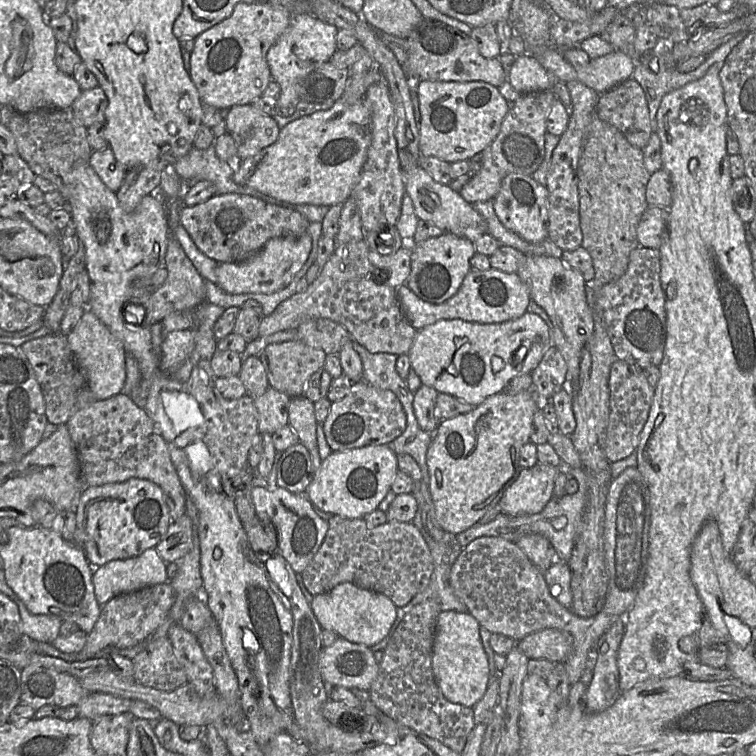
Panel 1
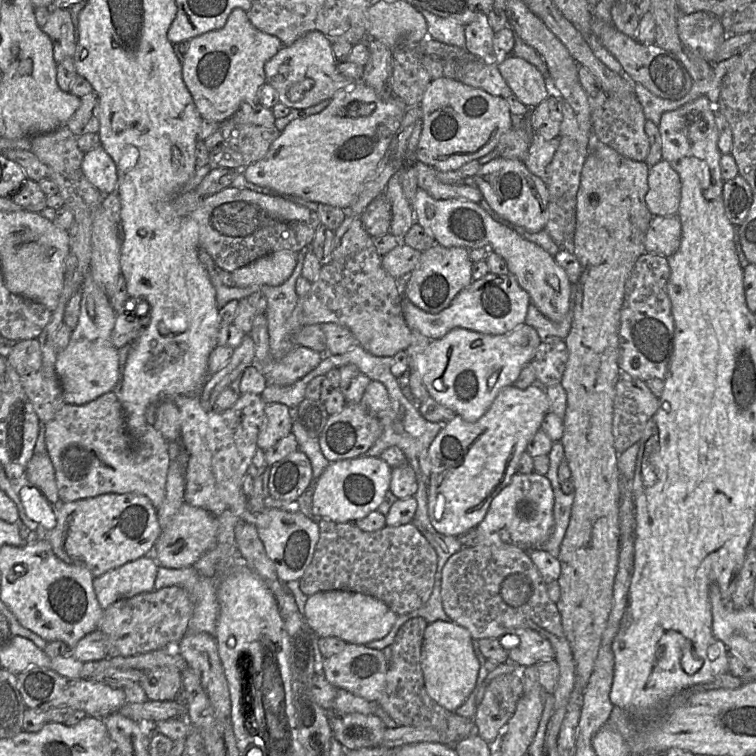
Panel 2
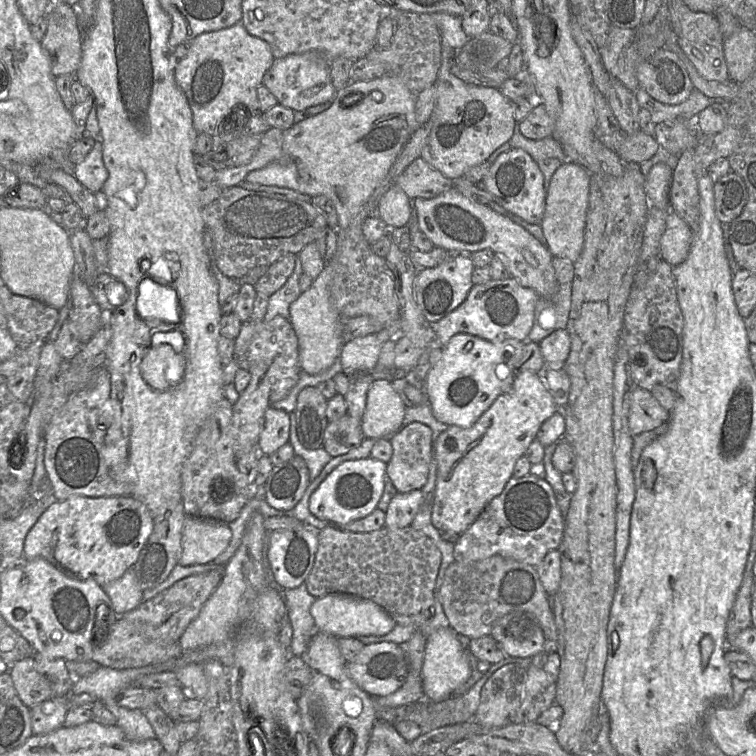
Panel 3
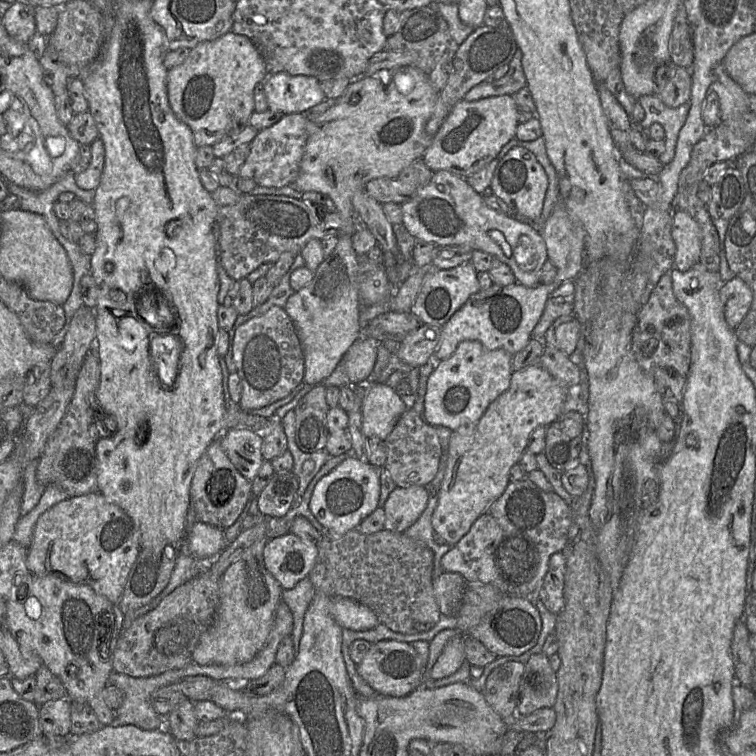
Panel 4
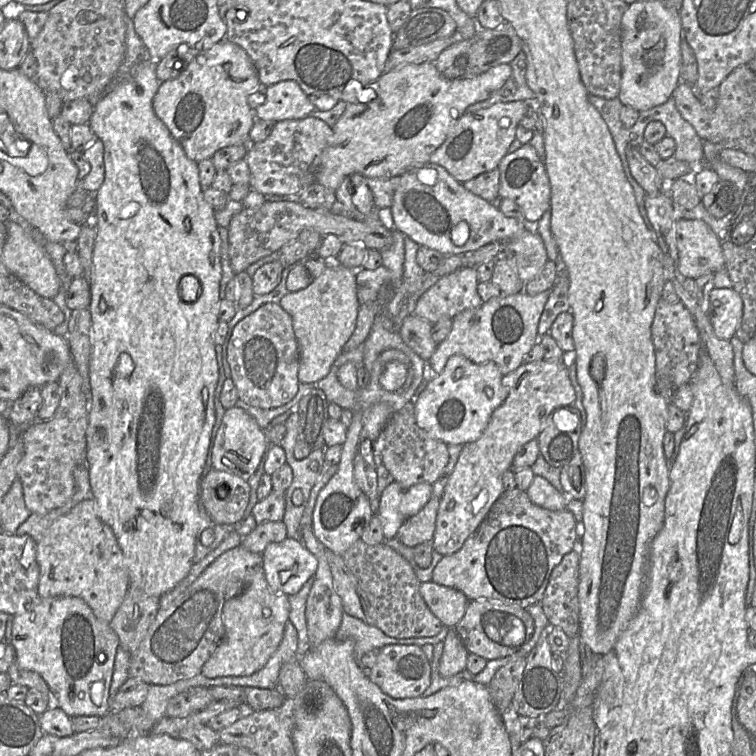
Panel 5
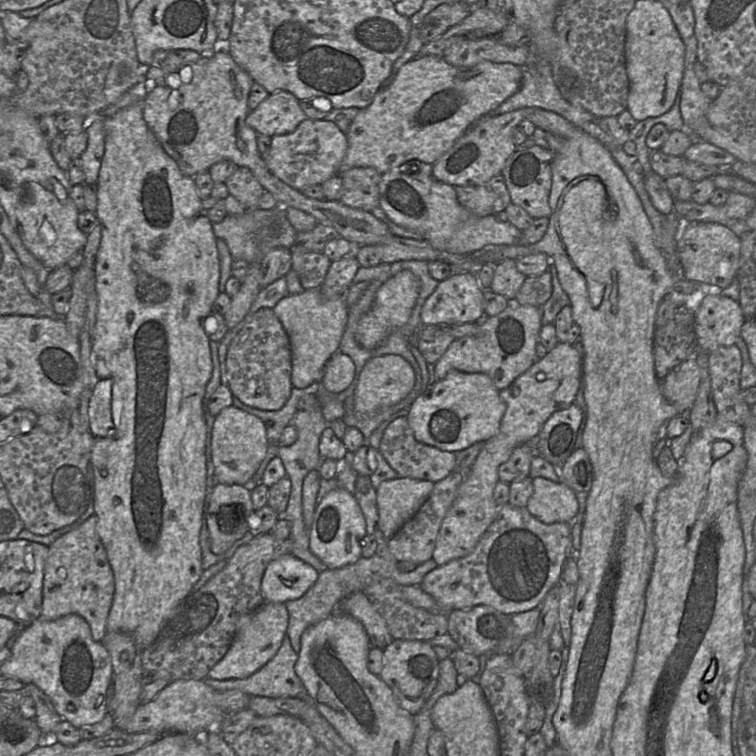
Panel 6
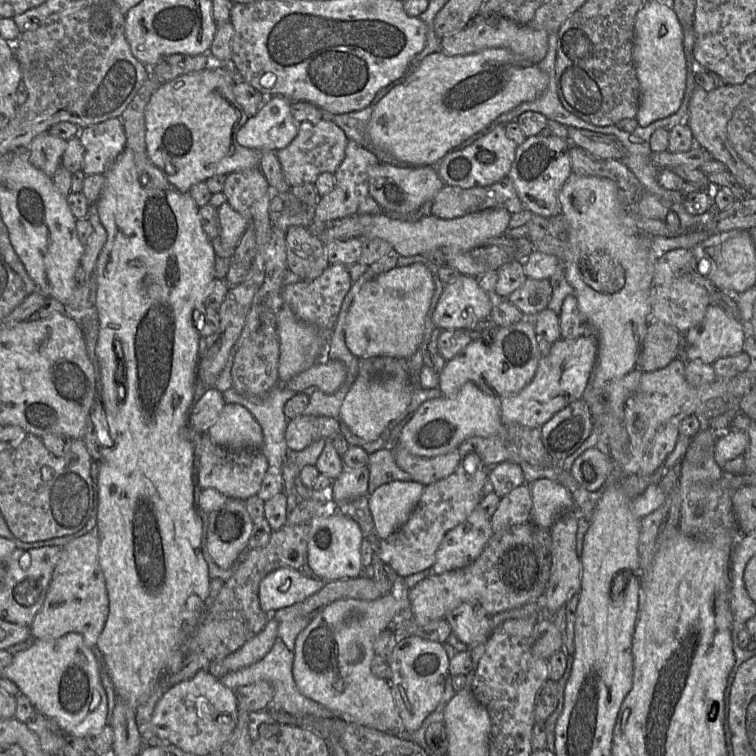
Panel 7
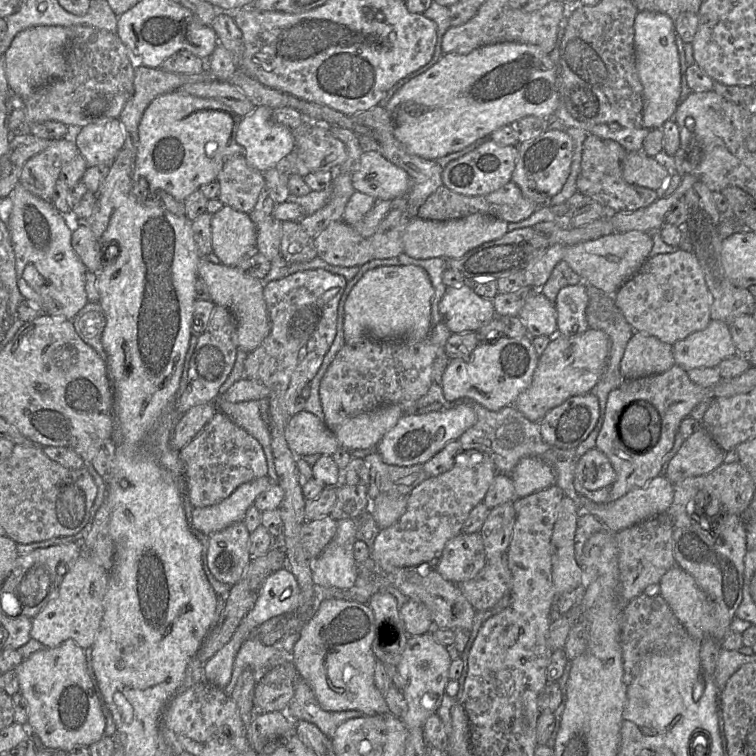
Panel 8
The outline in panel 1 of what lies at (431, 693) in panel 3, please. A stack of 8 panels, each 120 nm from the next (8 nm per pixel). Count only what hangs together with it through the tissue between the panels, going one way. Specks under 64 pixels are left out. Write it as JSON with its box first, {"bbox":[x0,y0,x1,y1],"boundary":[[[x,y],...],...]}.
{"bbox":[432,611,490,708],"boundary":[[[441,611],[432,648],[432,672],[442,694],[448,701],[469,708],[473,708],[484,696],[490,678],[480,628],[478,621],[468,612]]]}

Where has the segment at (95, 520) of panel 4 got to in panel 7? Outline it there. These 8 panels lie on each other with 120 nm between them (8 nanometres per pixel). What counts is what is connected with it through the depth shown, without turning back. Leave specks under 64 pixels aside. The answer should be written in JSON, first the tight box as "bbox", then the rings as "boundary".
{"bbox":[30,529,109,648],"boundary":[[[94,529],[62,547],[42,608],[30,626],[32,638],[51,640],[76,632],[81,634],[88,648],[96,645],[109,613],[107,589],[98,558],[99,543],[98,530]]]}

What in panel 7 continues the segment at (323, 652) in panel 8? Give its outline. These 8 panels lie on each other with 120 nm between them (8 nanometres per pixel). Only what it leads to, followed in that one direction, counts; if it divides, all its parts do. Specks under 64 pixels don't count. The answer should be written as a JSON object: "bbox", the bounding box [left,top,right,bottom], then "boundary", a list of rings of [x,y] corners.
{"bbox":[293,576,413,734],"boundary":[[[399,576],[392,591],[376,600],[344,599],[327,605],[296,638],[293,678],[299,691],[346,722],[405,734],[391,685],[372,673],[371,663],[376,655],[374,642],[382,630],[390,627],[393,617],[398,614],[413,619],[409,591],[404,577]]]}

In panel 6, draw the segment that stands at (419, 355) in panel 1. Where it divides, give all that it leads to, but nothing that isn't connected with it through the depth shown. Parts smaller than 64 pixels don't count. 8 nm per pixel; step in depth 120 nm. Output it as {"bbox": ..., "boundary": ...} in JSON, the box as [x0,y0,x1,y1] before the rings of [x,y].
{"bbox":[409,370,506,452],"boundary":[[[450,370],[446,377],[420,395],[410,406],[409,426],[417,441],[443,451],[457,452],[498,434],[506,404],[485,373]]]}

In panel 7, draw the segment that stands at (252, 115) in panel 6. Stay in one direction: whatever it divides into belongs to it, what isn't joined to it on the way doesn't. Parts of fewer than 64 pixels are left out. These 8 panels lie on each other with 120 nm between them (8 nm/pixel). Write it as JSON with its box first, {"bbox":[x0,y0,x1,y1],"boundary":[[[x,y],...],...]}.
{"bbox":[237,95,300,151],"boundary":[[[274,95],[266,99],[258,112],[249,117],[246,123],[237,132],[237,142],[239,145],[256,150],[277,151],[288,146],[296,137],[300,123],[291,114],[291,103],[289,99]]]}

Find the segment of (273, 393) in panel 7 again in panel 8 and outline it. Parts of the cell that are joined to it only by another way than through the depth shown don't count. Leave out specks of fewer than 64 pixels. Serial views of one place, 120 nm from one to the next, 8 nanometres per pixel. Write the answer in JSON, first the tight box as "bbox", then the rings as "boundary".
{"bbox":[214,396,278,483],"boundary":[[[218,396],[214,403],[219,411],[226,414],[236,425],[247,431],[261,444],[268,464],[267,476],[272,483],[278,483],[271,448],[271,433],[267,421],[261,413],[259,400],[231,403]]]}

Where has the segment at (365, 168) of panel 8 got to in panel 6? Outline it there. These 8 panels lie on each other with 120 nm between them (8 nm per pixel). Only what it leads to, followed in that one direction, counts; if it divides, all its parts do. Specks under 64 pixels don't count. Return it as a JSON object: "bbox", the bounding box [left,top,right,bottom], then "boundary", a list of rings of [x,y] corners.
{"bbox":[379,160,522,254],"boundary":[[[419,160],[409,161],[382,174],[379,183],[379,205],[395,224],[421,232],[423,240],[428,241],[432,247],[453,254],[471,254],[487,245],[516,245],[522,234],[508,220],[500,220],[494,214],[486,216],[471,214],[458,202],[453,186],[434,178],[433,165]]]}

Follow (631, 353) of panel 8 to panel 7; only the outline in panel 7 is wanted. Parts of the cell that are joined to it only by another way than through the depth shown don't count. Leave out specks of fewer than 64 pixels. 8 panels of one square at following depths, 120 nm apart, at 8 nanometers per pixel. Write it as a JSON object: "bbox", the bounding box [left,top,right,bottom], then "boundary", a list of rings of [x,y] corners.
{"bbox":[639,321,682,372],"boundary":[[[661,321],[649,323],[643,340],[639,364],[643,372],[653,372],[678,358],[682,334]]]}

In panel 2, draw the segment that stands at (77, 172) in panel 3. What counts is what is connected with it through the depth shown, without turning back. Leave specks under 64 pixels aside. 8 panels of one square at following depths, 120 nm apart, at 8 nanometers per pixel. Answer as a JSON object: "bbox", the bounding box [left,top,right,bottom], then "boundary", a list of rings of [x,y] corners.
{"bbox":[82,146,117,195],"boundary":[[[98,146],[86,152],[82,170],[87,180],[103,195],[111,194],[117,186],[117,168],[112,157]]]}

